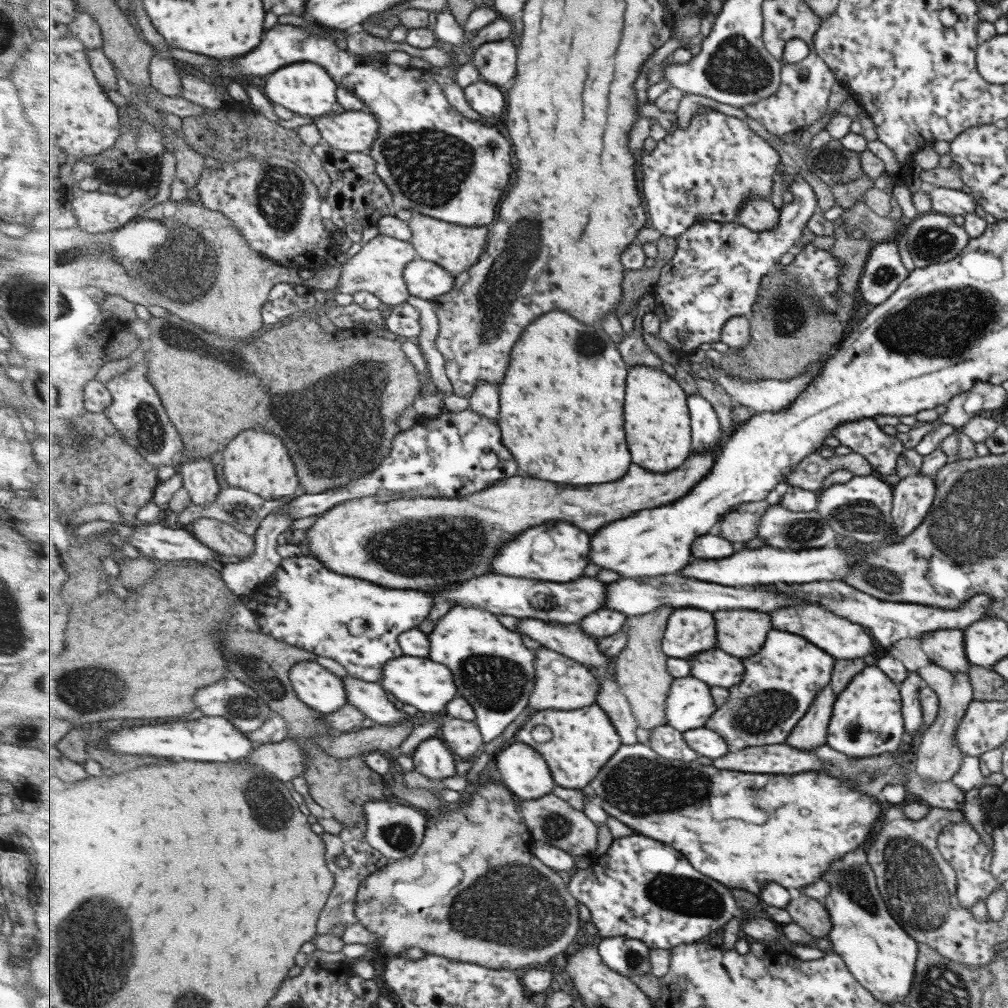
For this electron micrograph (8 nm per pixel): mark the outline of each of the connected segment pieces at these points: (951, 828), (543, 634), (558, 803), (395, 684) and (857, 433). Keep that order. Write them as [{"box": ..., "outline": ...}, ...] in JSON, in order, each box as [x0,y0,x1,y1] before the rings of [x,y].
[{"box":[936,818,995,909],"outline":[[[962,818],[959,822],[946,824],[937,835],[936,843],[940,856],[954,870],[956,898],[961,903],[961,906],[969,909],[979,898],[985,899],[995,890],[995,879],[988,871],[993,853],[989,853],[985,845],[981,843],[981,838],[977,832],[966,822],[965,818]]]},{"box":[517,618,611,669],"outline":[[[525,618],[519,620],[517,631],[534,639],[542,647],[578,660],[584,665],[601,669],[609,666],[611,657],[607,657],[599,649],[600,640],[585,632],[579,623],[565,625],[537,618]]]},{"box":[520,792,599,857],"outline":[[[554,792],[538,799],[523,800],[520,808],[523,811],[523,818],[536,840],[542,840],[562,848],[574,857],[593,856],[593,851],[599,848],[599,828],[593,823],[593,820],[589,820],[589,816],[585,812],[575,808],[574,805],[569,804],[566,800],[563,800],[563,797],[557,796]]]},{"box":[380,656,458,713],"outline":[[[401,656],[390,660],[385,666],[385,676],[380,680],[383,688],[392,693],[404,704],[411,704],[419,713],[437,713],[446,710],[446,706],[458,694],[458,685],[454,672],[445,664],[430,658]]]},{"box":[832,418,904,481],"outline":[[[872,418],[843,423],[832,435],[841,446],[868,460],[876,475],[891,481],[895,479],[895,458],[904,448],[894,436],[887,436]]]}]

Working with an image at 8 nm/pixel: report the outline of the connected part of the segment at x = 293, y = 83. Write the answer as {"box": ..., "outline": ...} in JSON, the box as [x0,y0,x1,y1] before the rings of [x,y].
{"box":[264,62,338,118],"outline":[[[315,62],[288,64],[266,78],[264,91],[273,104],[281,105],[301,117],[310,118],[330,115],[337,106],[338,83],[323,65]]]}

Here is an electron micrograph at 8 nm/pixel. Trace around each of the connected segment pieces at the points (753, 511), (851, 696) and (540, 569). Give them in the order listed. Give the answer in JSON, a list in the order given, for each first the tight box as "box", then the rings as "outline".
[{"box":[715,500,773,544],"outline":[[[765,500],[743,503],[723,518],[717,525],[719,528],[715,528],[715,533],[734,541],[735,544],[753,540],[758,537],[762,516],[766,514],[768,508],[771,508],[771,505],[773,504]]]},{"box":[826,664,903,759],"outline":[[[875,664],[865,665],[839,694],[836,694],[833,706],[833,716],[827,728],[826,745],[848,757],[862,759],[889,753],[897,749],[903,736],[903,720],[900,709],[900,694],[898,684],[889,680],[885,673]]]},{"box":[492,522,591,583],"outline":[[[569,522],[543,524],[543,528],[531,528],[531,532],[523,532],[519,540],[513,540],[507,544],[507,548],[499,551],[492,572],[501,576],[568,583],[585,574],[585,568],[589,566],[589,552],[591,536],[579,526]]]}]

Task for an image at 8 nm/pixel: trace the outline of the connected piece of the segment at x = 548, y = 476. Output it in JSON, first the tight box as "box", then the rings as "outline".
{"box":[500,312,633,486],"outline":[[[549,312],[547,316],[541,316],[527,332],[523,332],[523,340],[515,344],[515,352],[511,358],[511,368],[507,372],[507,380],[500,385],[500,420],[502,428],[502,439],[506,447],[517,456],[519,462],[519,474],[521,476],[533,476],[541,480],[553,480],[563,484],[577,484],[577,486],[591,486],[591,484],[603,484],[603,482],[615,482],[623,478],[633,464],[631,450],[625,440],[625,384],[627,384],[629,364],[622,357],[622,351],[618,344],[603,330],[603,326],[587,326],[573,318],[567,312]]]}

